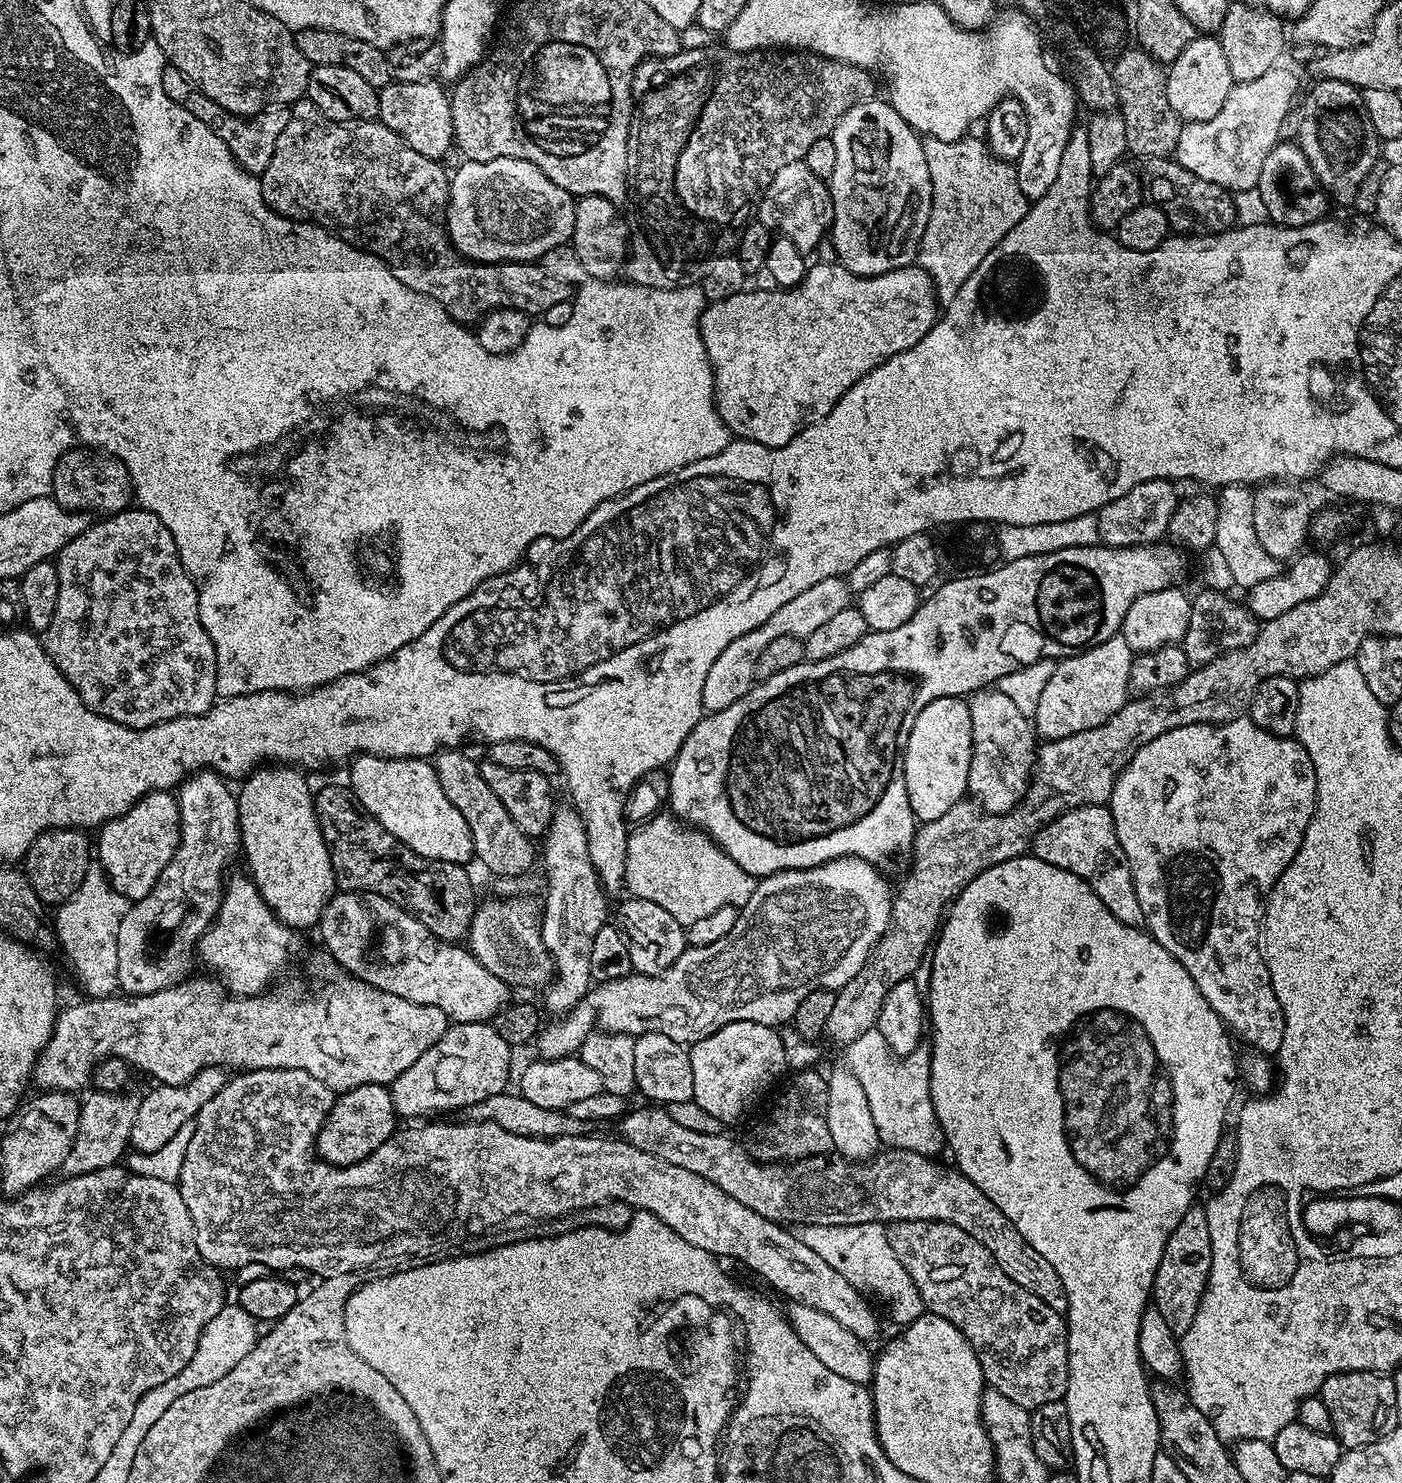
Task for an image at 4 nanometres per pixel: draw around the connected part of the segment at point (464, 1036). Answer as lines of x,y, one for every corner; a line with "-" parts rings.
453,1023
446,1030
446,1034
442,1034
442,1038
434,1042
434,1046
430,1046
430,1050
426,1050
426,1054
422,1054
422,1058
414,1062
414,1066
410,1066
410,1070
402,1070
402,1074
394,1078
390,1091
397,1117
432,1118
435,1117
432,1116
435,1112
456,1112
459,1108
467,1110
486,1098
494,1098
509,1087
508,1075
512,1072
512,1052
514,1052
513,1045
498,1035
498,1030
494,1030
491,1023

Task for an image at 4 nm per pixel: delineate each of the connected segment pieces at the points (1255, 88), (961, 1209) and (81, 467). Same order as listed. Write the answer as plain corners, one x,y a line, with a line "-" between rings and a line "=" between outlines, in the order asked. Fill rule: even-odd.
1284,67
1272,68
1262,74
1262,78
1254,78
1254,82
1233,83
1230,98
1226,98
1222,110
1218,110
1214,118
1206,122
1185,123
1178,134
1178,146
1174,153
1176,163
1190,170
1190,174
1198,174
1198,178
1206,178
1206,182
1214,182
1233,194
1254,188
1262,174
1262,162
1266,154
1270,154
1270,150
1279,141
1278,129
1281,128
1282,118
1286,117
1286,112
1298,100
1296,76
=
644,1107
648,1108
636,1108
633,1112
631,1109
619,1121
619,1135
623,1139
638,1150
654,1154
666,1162
674,1162
674,1166
682,1166
714,1182
714,1186
742,1202
742,1206
750,1206
754,1214
762,1214
762,1218
785,1226
846,1226
862,1222
878,1222
887,1226
899,1220
937,1220
953,1224
958,1226
958,1230
966,1230
966,1234
978,1238
978,1242
982,1242
982,1246
986,1246
986,1250
994,1254
1006,1278
1014,1278
1014,1282
1018,1282
1022,1290
1030,1290
1030,1294
1042,1298
1042,1302
1046,1302
1050,1310
1061,1314
1067,1313
1066,1290
1062,1286
1062,1278
1054,1274
1054,1266
1050,1266
1046,1258
1039,1256
1018,1234
1018,1230
1006,1218
1006,1214
1002,1214
1002,1210
998,1210
998,1206
994,1206
994,1202
990,1202
990,1198
986,1198
986,1194
982,1194
982,1190
978,1190
978,1186
974,1186
974,1182
970,1182
970,1178
966,1178
955,1167
943,1168
942,1165
935,1164
937,1161
933,1157
908,1152
905,1148
881,1151
867,1162
846,1160
839,1154
829,1154
810,1156
795,1162
760,1163
747,1152
739,1139
731,1140
727,1134
711,1136
698,1134
694,1130
685,1130
683,1126
678,1126
678,1122
674,1122
674,1118
670,1118
667,1107
=
72,448
60,459
54,470
51,495
66,510
85,514
101,512
104,518
125,511
134,500
126,465
106,452
91,448

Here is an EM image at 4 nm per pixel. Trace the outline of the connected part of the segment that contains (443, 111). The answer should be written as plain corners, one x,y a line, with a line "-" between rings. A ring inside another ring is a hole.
393,82
379,89
378,119
381,124
394,130
418,154
439,161
453,147
452,119
449,93
443,92
436,82

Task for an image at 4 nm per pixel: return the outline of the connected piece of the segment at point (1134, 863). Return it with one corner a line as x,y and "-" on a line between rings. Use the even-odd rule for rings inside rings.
1247,715
1237,716
1235,720
1227,720
1224,724
1178,726
1178,730
1166,730
1166,734
1158,734
1154,742
1146,742
1146,746
1137,750
1134,758
1120,771
1114,782
1110,807
1118,842
1126,854
1126,862
1130,862
1134,894
1138,894
1138,902
1144,915
1143,927
1148,935
1154,937
1178,962
1182,962
1182,966
1186,966
1186,974
1194,978
1194,986
1198,986
1202,998
1210,1002
1220,1019
1237,1037
1240,1035
1249,1044
1249,1049
1261,1054
1279,1053
1282,1034
1286,1034
1286,1022
1264,961
1262,921
1268,894
1286,870
1286,866
1290,866
1294,854
1298,854
1298,846
1302,846
1306,826
1310,826
1310,818
1316,809
1316,775
1314,762
1310,762
1310,754
1306,754
1299,740
1292,736
1270,734

